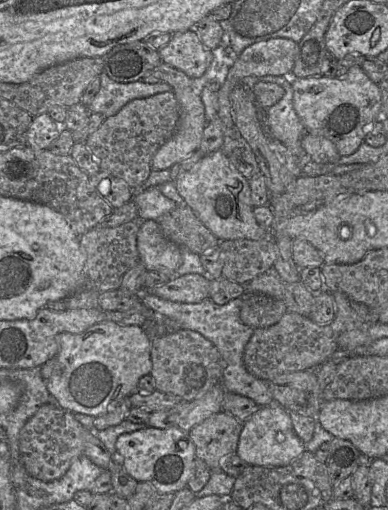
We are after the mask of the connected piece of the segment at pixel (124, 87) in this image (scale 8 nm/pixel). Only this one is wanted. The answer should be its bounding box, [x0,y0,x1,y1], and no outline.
[88,71,172,118]

